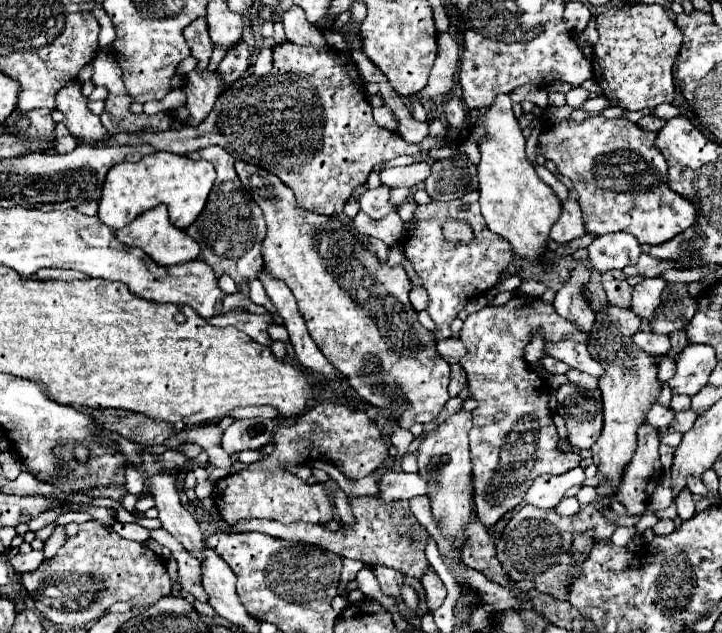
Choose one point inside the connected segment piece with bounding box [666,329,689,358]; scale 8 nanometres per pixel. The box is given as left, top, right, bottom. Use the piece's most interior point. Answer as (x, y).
(678, 339)

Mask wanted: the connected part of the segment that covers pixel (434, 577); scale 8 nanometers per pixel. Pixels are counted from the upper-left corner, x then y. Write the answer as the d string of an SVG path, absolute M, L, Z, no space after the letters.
M427 569L425 575L421 577L421 585L423 585L423 589L425 589L429 609L435 611L437 607L441 607L447 593L445 593L445 585L443 585L443 581L439 579L439 575L437 575L433 569Z

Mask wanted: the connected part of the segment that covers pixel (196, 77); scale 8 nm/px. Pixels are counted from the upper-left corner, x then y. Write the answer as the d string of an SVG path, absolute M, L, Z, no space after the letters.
M191 71L185 75L183 91L187 93L187 109L191 111L191 117L185 121L187 125L199 125L209 111L215 105L215 99L221 95L221 79L217 73L205 71Z

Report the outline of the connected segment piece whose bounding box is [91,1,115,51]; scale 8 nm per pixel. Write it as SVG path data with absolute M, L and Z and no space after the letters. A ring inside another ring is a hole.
M93 3L91 13L97 17L99 25L101 25L101 33L99 33L99 47L105 51L111 51L111 45L115 41L115 29L113 29L113 21L109 19L109 15L103 11L101 3Z

